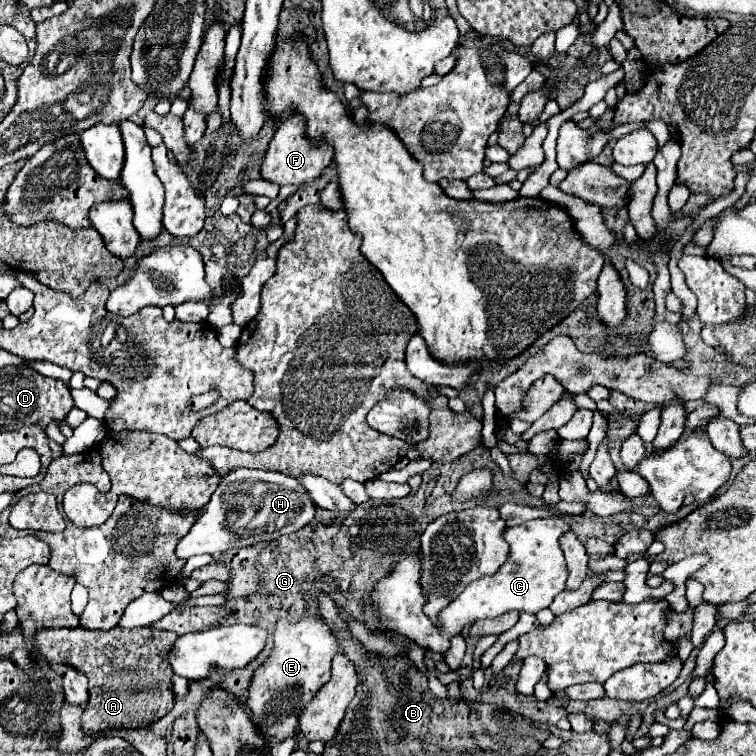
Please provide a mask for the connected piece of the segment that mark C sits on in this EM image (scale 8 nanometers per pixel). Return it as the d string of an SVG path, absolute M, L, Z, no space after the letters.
M536 518L528 520L528 524L504 528L502 536L510 544L508 560L496 574L482 576L470 582L458 598L454 598L444 610L440 610L438 624L434 624L422 610L428 602L428 596L420 586L424 556L420 550L416 550L410 556L404 556L400 562L396 562L386 576L376 580L374 590L370 594L372 614L378 618L380 628L412 638L424 650L446 654L450 648L450 640L454 636L460 636L464 628L474 620L496 618L510 610L524 610L536 614L538 610L550 606L550 600L566 588L568 566L564 560L564 552L558 544L558 538L566 530L568 524L560 518Z

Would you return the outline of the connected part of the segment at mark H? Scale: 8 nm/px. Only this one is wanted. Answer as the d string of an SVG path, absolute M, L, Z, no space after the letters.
M236 468L222 476L204 512L196 518L190 532L178 542L176 556L220 554L230 548L242 548L258 542L270 542L284 534L304 528L314 516L314 502L294 476L282 472Z

